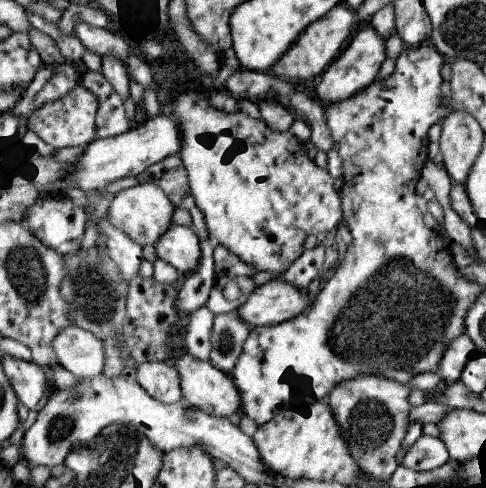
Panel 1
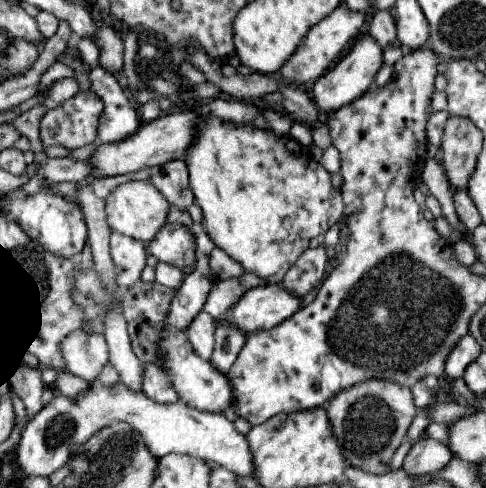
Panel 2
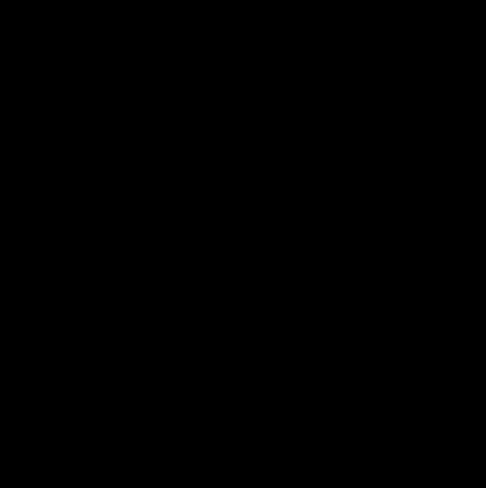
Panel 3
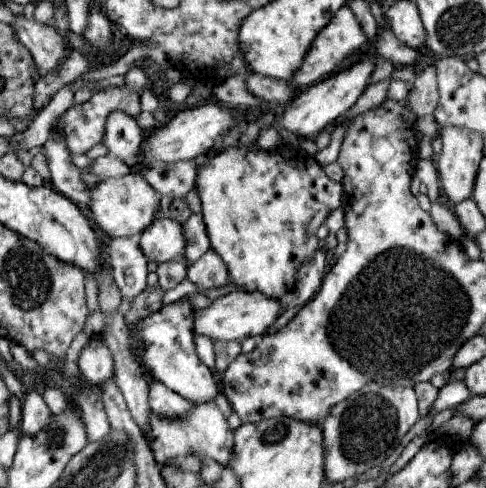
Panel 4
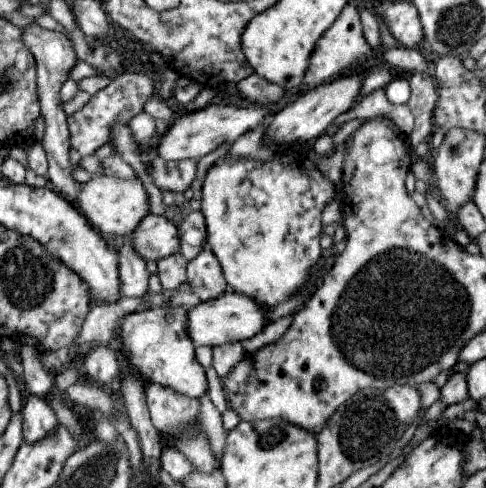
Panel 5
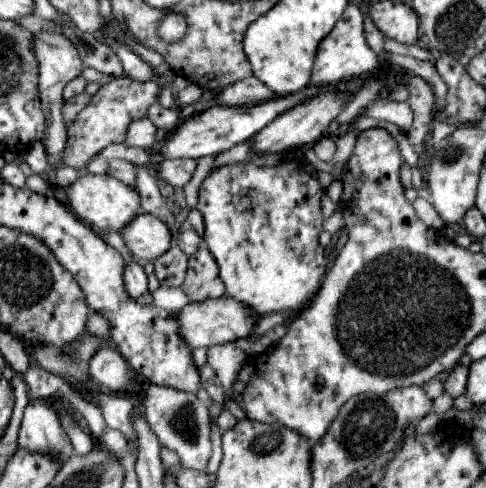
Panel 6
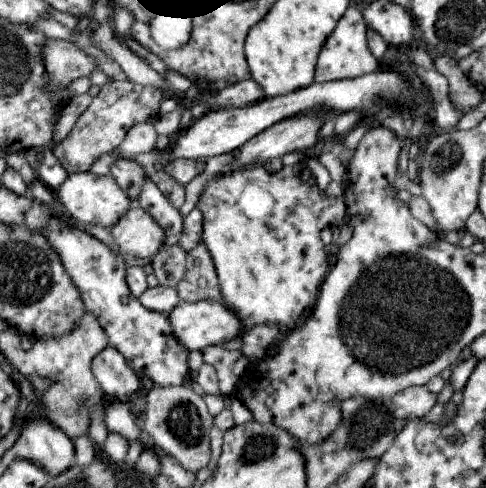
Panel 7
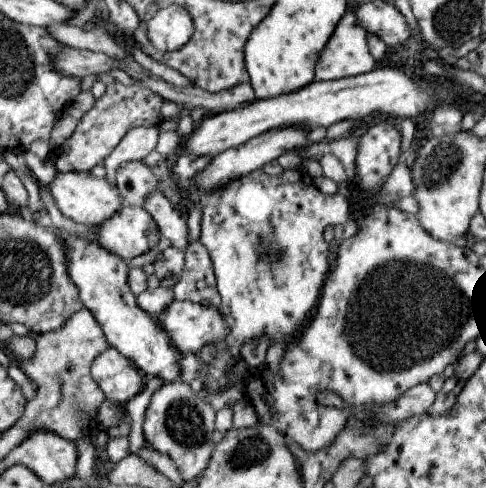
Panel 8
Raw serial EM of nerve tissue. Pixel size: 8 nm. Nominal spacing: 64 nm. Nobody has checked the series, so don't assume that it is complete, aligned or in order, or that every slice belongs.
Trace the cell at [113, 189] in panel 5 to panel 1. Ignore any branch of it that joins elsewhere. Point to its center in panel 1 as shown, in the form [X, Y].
[144, 213]

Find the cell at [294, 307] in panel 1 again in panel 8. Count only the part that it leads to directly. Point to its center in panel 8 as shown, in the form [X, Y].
[191, 326]

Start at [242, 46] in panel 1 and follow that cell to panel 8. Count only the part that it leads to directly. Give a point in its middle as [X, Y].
[281, 55]

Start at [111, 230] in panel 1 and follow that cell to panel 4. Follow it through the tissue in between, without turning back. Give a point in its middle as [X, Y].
[130, 267]

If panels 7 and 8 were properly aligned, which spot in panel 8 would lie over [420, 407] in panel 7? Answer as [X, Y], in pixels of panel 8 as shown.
[420, 407]

